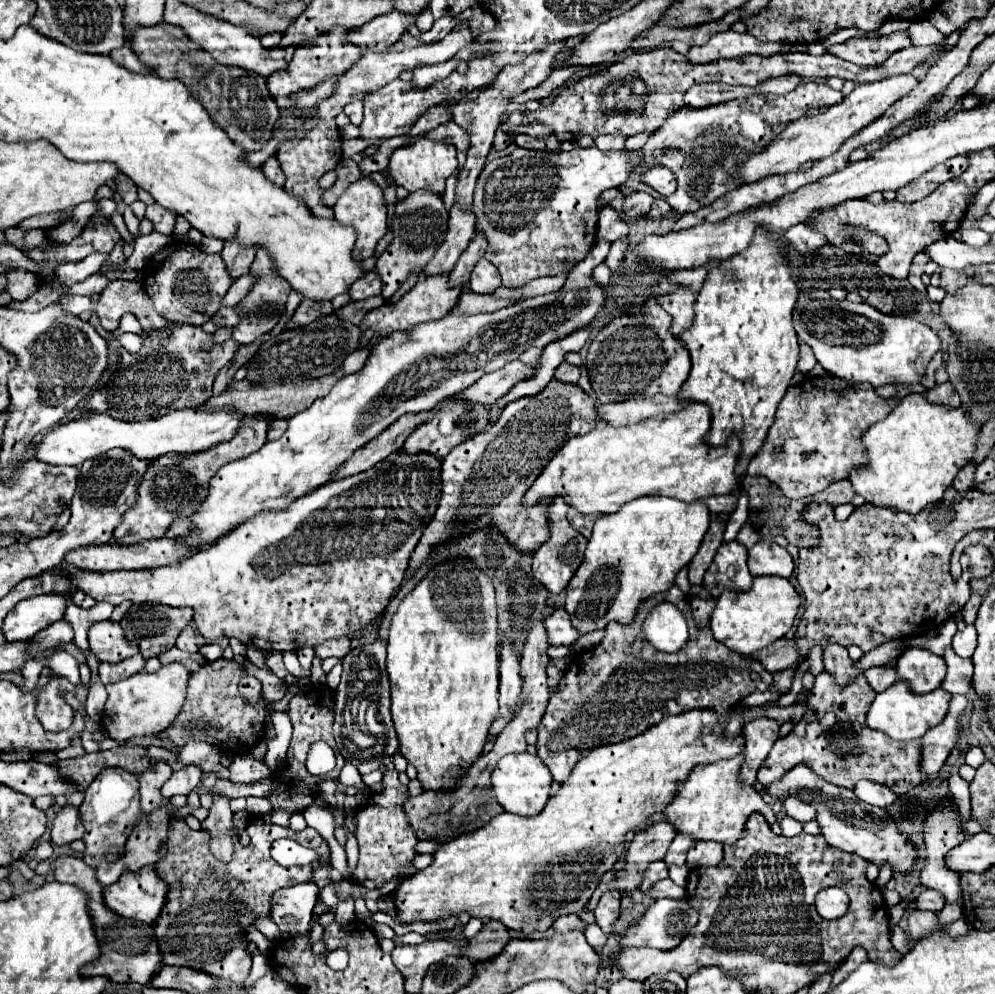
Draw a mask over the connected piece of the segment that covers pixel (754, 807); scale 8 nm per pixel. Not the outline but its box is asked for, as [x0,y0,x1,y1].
[665,755,775,843]

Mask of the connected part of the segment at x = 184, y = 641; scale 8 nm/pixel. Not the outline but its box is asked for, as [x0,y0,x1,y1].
[177,625,197,653]

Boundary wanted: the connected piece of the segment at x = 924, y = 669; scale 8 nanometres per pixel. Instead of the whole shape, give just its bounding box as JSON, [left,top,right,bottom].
[895,647,947,695]

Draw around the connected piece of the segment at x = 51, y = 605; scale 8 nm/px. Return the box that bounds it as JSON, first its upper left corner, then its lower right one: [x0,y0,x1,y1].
[3,593,69,641]

